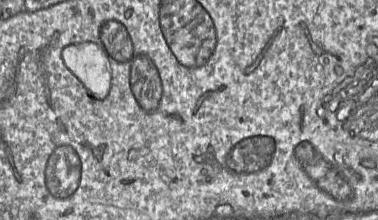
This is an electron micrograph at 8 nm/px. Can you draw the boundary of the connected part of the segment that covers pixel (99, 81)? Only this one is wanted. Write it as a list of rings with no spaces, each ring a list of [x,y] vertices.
[[[93,42],[71,44],[62,50],[67,68],[97,99],[107,97],[111,87],[111,72],[105,52]]]

